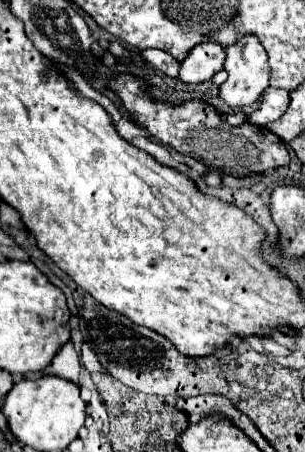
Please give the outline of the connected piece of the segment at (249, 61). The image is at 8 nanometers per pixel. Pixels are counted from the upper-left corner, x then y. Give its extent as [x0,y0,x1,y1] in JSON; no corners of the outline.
[219,37,271,109]

